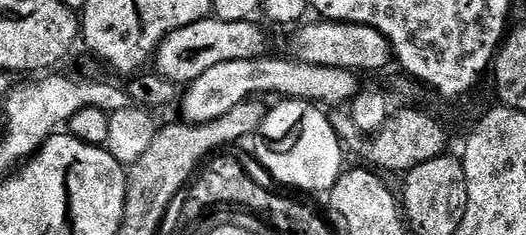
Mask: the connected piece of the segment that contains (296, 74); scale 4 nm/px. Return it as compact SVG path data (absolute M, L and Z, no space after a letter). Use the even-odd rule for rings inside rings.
M263 55L261 57L253 57L251 59L243 59L241 61L220 63L217 67L212 67L209 71L205 71L200 78L193 81L191 84L188 84L186 88L182 90L181 93L181 106L183 105L183 117L184 122L200 125L201 123L209 123L213 119L221 119L221 115L229 115L229 111L233 111L233 107L237 107L243 101L250 100L256 95L263 95L259 93L277 93L277 97L281 99L294 99L296 101L309 101L316 103L317 105L323 107L343 107L348 104L361 89L361 83L359 83L360 78L356 74L352 73L350 69L338 69L337 67L321 67L320 65L314 65L313 63L305 63L304 61L297 61L294 59L288 59L286 56L271 58L270 55Z

